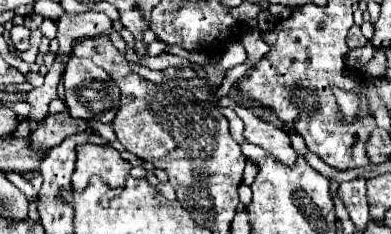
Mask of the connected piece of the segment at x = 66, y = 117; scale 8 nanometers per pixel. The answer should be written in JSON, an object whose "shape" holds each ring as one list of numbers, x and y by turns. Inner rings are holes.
{"shape":[[67,111,65,113,57,113,57,115,47,115,41,125,31,133,33,139,33,149,35,151,49,151,51,147,59,145,65,137,73,135,73,133,85,133,91,131,91,123,83,121,83,119,73,119]]}

